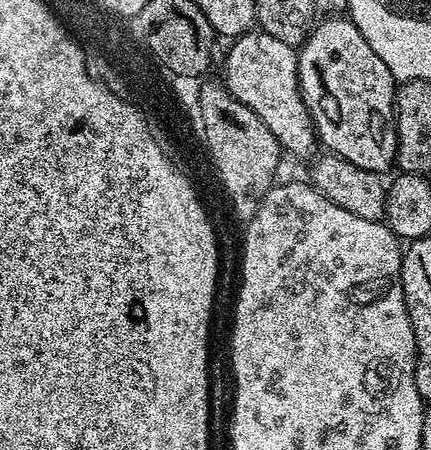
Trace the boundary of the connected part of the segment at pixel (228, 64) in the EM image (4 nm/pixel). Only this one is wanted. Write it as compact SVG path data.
M262 29L240 35L227 51L222 82L228 93L253 111L269 127L287 155L307 155L317 147L315 126L299 92L299 57L296 48L277 41Z

